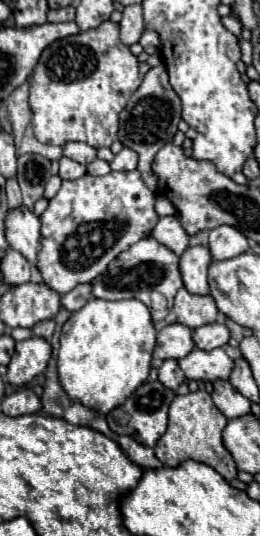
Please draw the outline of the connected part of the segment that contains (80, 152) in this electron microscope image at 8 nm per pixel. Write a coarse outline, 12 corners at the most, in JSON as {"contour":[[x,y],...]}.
{"contour":[[66,143],[64,155],[78,163],[92,163],[96,149],[88,143]]}

